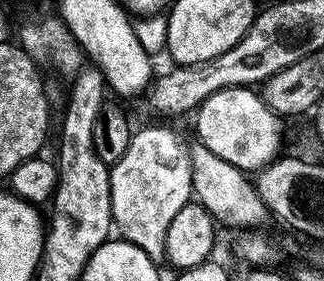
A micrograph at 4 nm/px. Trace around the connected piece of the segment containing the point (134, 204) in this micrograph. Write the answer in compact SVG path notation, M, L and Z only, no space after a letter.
M167 127L136 130L125 157L111 167L111 217L118 234L140 247L149 258L162 260L169 224L192 199L189 147Z

